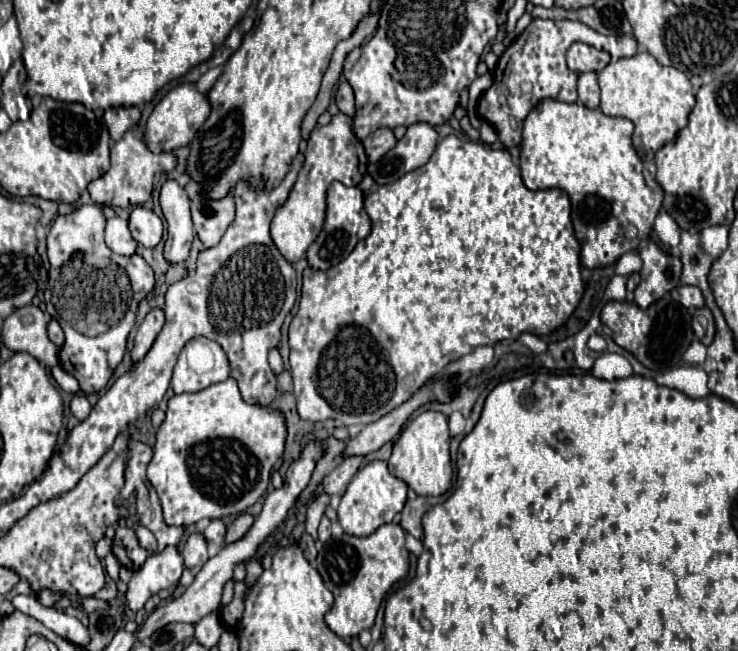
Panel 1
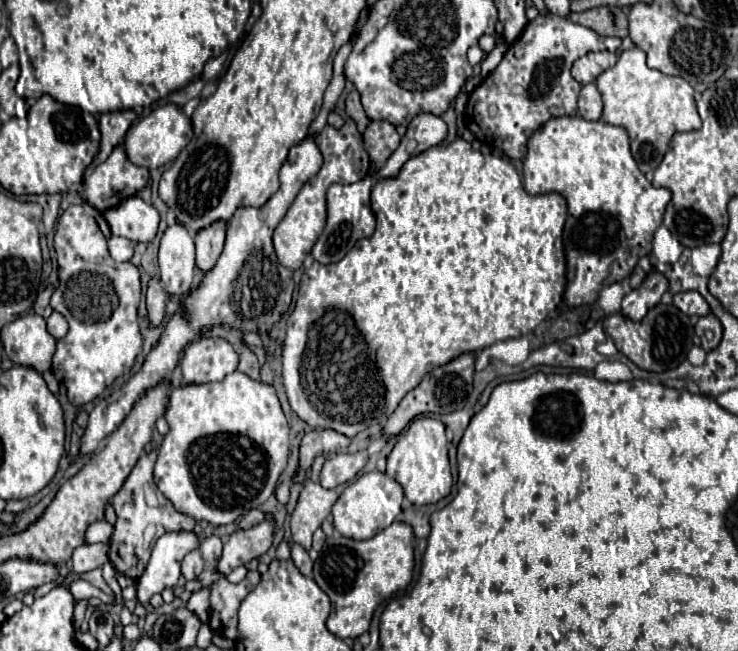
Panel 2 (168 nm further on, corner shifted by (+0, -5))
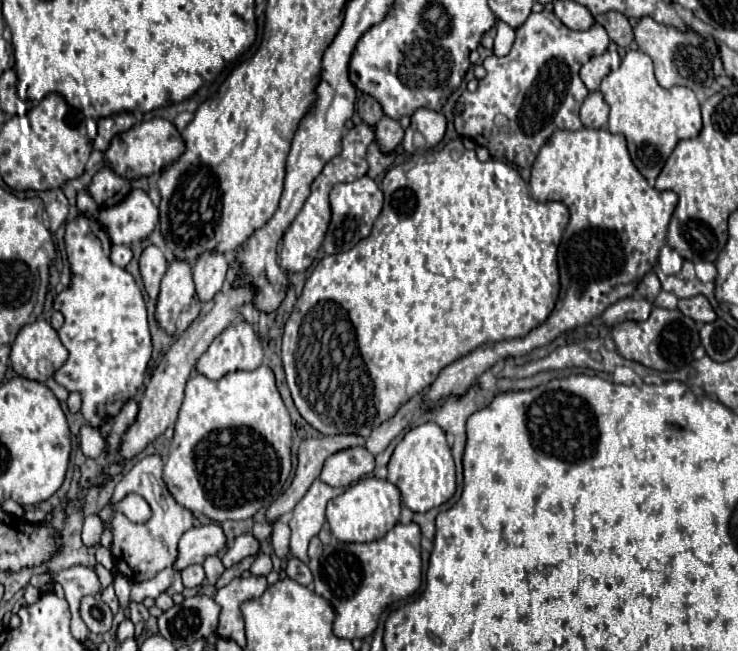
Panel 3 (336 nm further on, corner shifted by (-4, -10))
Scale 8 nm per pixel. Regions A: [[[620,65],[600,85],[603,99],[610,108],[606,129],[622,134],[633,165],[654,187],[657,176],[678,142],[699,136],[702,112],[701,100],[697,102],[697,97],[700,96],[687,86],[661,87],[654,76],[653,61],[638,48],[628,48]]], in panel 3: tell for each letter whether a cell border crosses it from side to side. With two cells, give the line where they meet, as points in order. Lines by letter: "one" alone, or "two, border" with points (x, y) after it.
A: one

